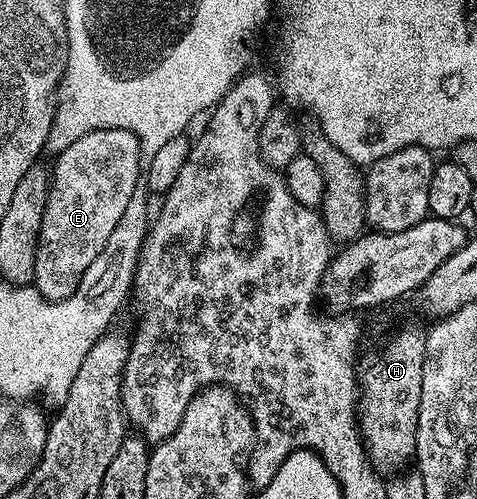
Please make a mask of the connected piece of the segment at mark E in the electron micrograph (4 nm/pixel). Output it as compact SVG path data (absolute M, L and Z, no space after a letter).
M100 129L77 137L75 143L56 154L55 161L33 276L33 285L48 301L67 299L79 287L87 267L107 247L115 223L123 219L123 210L138 192L137 180L143 177L141 141L122 129Z

